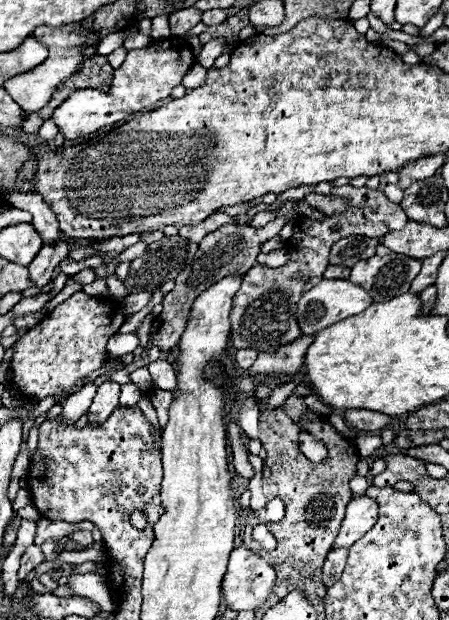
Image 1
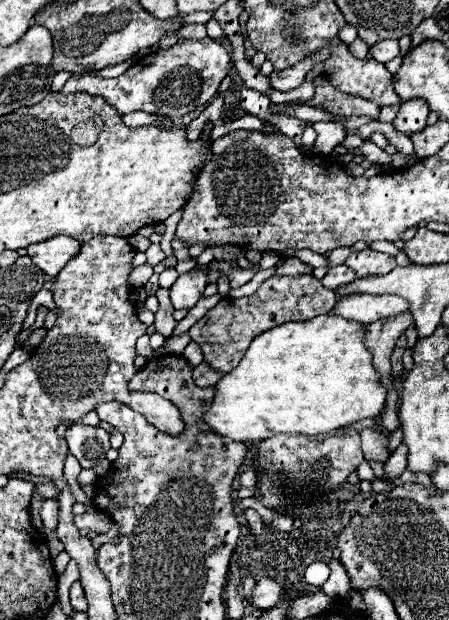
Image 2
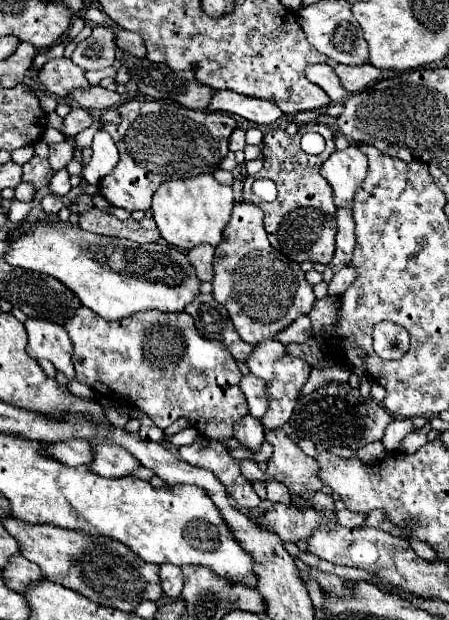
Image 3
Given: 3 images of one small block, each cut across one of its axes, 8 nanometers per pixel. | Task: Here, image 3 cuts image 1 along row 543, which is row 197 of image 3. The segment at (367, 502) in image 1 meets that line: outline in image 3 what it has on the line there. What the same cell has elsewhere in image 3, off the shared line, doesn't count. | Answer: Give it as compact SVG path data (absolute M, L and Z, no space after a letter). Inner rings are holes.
M358 146L336 150L320 168L334 190L338 208L352 208L354 196L368 174L368 160Z

